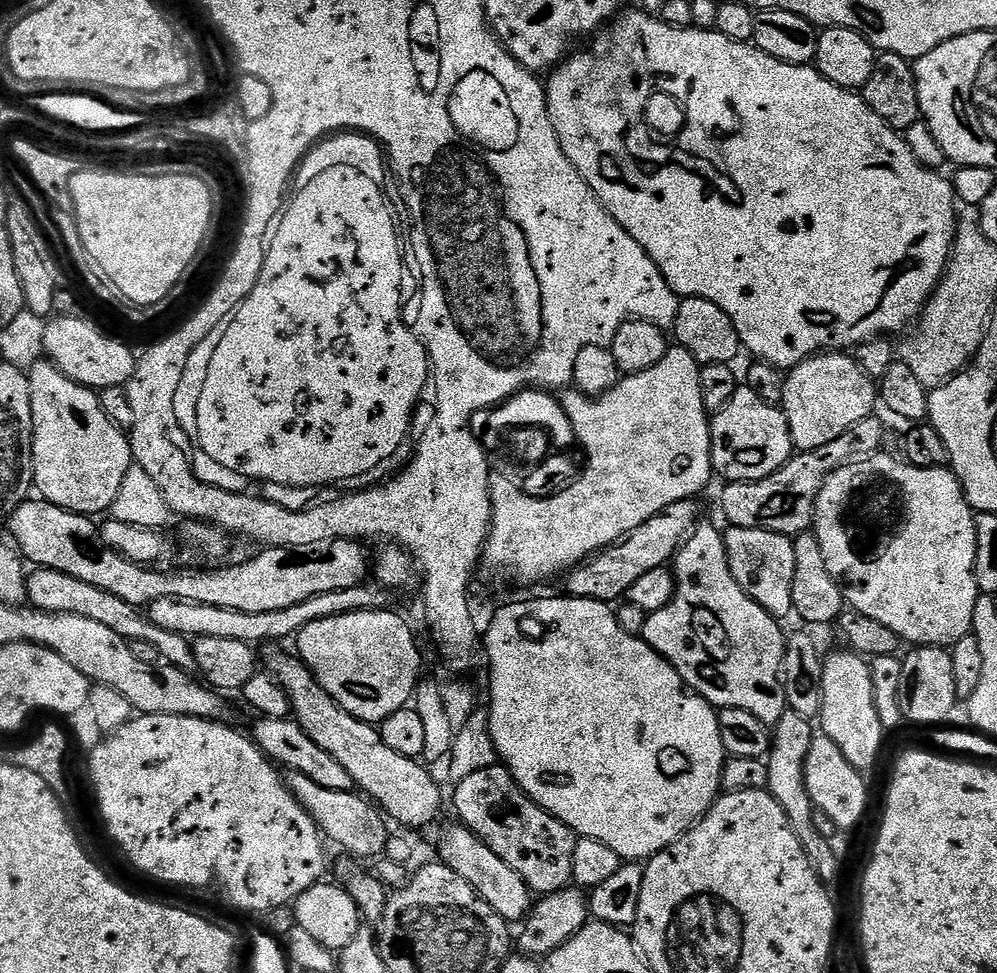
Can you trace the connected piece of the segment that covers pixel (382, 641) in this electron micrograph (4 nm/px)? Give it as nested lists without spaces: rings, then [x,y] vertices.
[[[392,610],[378,612],[351,612],[338,614],[330,618],[318,618],[318,622],[310,622],[294,637],[295,651],[312,673],[316,681],[354,718],[376,726],[380,721],[405,707],[413,699],[416,686],[422,679],[420,673],[420,648],[416,645],[416,636],[412,628]]]

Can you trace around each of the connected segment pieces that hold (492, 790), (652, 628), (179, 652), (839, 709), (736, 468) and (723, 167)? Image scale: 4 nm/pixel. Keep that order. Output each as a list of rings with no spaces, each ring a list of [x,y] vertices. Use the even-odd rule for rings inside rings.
[[[497,766],[478,770],[478,774],[470,774],[470,778],[459,781],[456,787],[456,812],[459,823],[468,827],[506,866],[518,870],[533,894],[557,892],[572,884],[572,863],[574,862],[574,846],[578,839],[571,828],[560,821],[557,816],[549,814],[545,808],[538,806],[518,786],[518,782],[507,768]]]
[[[701,523],[696,533],[680,547],[674,561],[676,593],[662,610],[649,615],[642,638],[664,660],[669,660],[682,677],[685,685],[713,708],[742,708],[750,710],[756,718],[775,726],[788,708],[784,693],[784,645],[786,632],[780,629],[781,621],[771,616],[757,600],[745,594],[728,565],[728,555],[721,529]]]
[[[36,568],[35,570],[29,571],[27,577],[28,599],[31,607],[39,608],[41,612],[55,612],[62,616],[94,618],[94,622],[102,622],[102,626],[110,626],[110,630],[114,630],[114,634],[118,634],[126,641],[137,642],[136,640],[141,640],[142,643],[156,648],[157,654],[160,655],[157,657],[165,664],[173,664],[176,668],[181,668],[184,672],[192,672],[196,668],[196,658],[192,649],[193,641],[182,634],[174,634],[170,630],[162,630],[158,626],[154,626],[152,619],[141,611],[137,605],[131,604],[130,602],[122,602],[122,598],[118,598],[98,586],[90,586],[90,582],[82,582],[78,578],[74,578],[70,574],[64,574],[58,570]]]
[[[843,650],[824,660],[824,669],[820,679],[822,706],[818,724],[824,727],[829,741],[846,754],[846,758],[855,768],[869,770],[880,756],[880,747],[884,744],[886,729],[878,718],[878,706],[874,704],[874,682],[871,663],[859,652]]]
[[[747,386],[737,387],[734,398],[722,406],[720,412],[711,417],[712,425],[712,467],[717,473],[725,477],[725,481],[734,480],[761,480],[774,474],[782,465],[787,464],[794,455],[794,445],[788,419],[783,407],[766,402],[754,394]]]
[[[627,12],[617,16],[591,41],[591,43],[593,42],[592,52],[573,51],[567,59],[551,69],[550,75],[547,77],[549,80],[546,80],[548,113],[566,158],[570,158],[570,162],[578,170],[578,174],[582,174],[582,178],[590,186],[592,193],[600,199],[604,209],[627,230],[630,238],[634,238],[634,242],[638,242],[638,246],[642,246],[642,250],[646,250],[646,254],[650,254],[650,258],[658,265],[661,274],[666,278],[668,285],[676,291],[677,296],[706,298],[706,302],[714,302],[714,306],[722,306],[722,310],[726,310],[730,322],[734,322],[734,326],[738,330],[743,351],[745,353],[753,352],[756,355],[753,357],[757,361],[772,364],[781,370],[789,370],[788,368],[794,367],[795,364],[803,365],[805,362],[811,361],[813,356],[822,352],[852,350],[857,344],[865,344],[867,340],[891,337],[893,335],[891,332],[900,332],[908,323],[911,325],[913,320],[924,311],[924,305],[927,304],[932,291],[940,285],[940,279],[944,277],[944,271],[948,269],[948,260],[952,256],[952,245],[956,242],[958,201],[956,192],[952,188],[951,179],[947,175],[940,176],[944,174],[935,168],[922,167],[918,158],[914,158],[914,150],[910,150],[903,135],[895,128],[891,128],[885,120],[878,118],[878,114],[874,114],[874,110],[870,110],[870,106],[864,101],[863,95],[847,88],[840,88],[834,82],[830,82],[821,74],[819,68],[806,64],[787,64],[766,54],[753,43],[734,42],[715,30],[693,27],[679,28],[670,26],[659,15],[651,16],[648,12]]]

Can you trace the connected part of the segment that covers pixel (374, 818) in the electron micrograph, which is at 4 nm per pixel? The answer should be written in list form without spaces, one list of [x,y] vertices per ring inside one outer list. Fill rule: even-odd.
[[[293,771],[287,773],[286,783],[292,792],[292,797],[311,814],[317,828],[331,843],[333,840],[338,847],[345,848],[350,855],[361,856],[364,860],[370,859],[371,856],[380,858],[387,853],[389,821],[385,813],[359,791],[326,790],[326,786],[318,786],[318,782],[314,782],[306,774]]]

